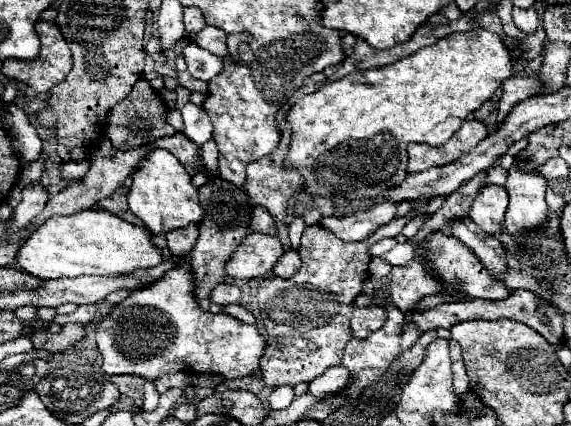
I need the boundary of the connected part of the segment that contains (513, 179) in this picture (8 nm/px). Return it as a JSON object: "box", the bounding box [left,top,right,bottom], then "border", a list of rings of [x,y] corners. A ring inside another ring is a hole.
{"box":[504,153,548,235],"border":[[[520,153],[514,165],[508,169],[506,191],[510,197],[504,231],[516,235],[518,231],[534,229],[548,219],[548,205],[544,201],[546,179],[538,171],[526,171],[526,155]]]}

